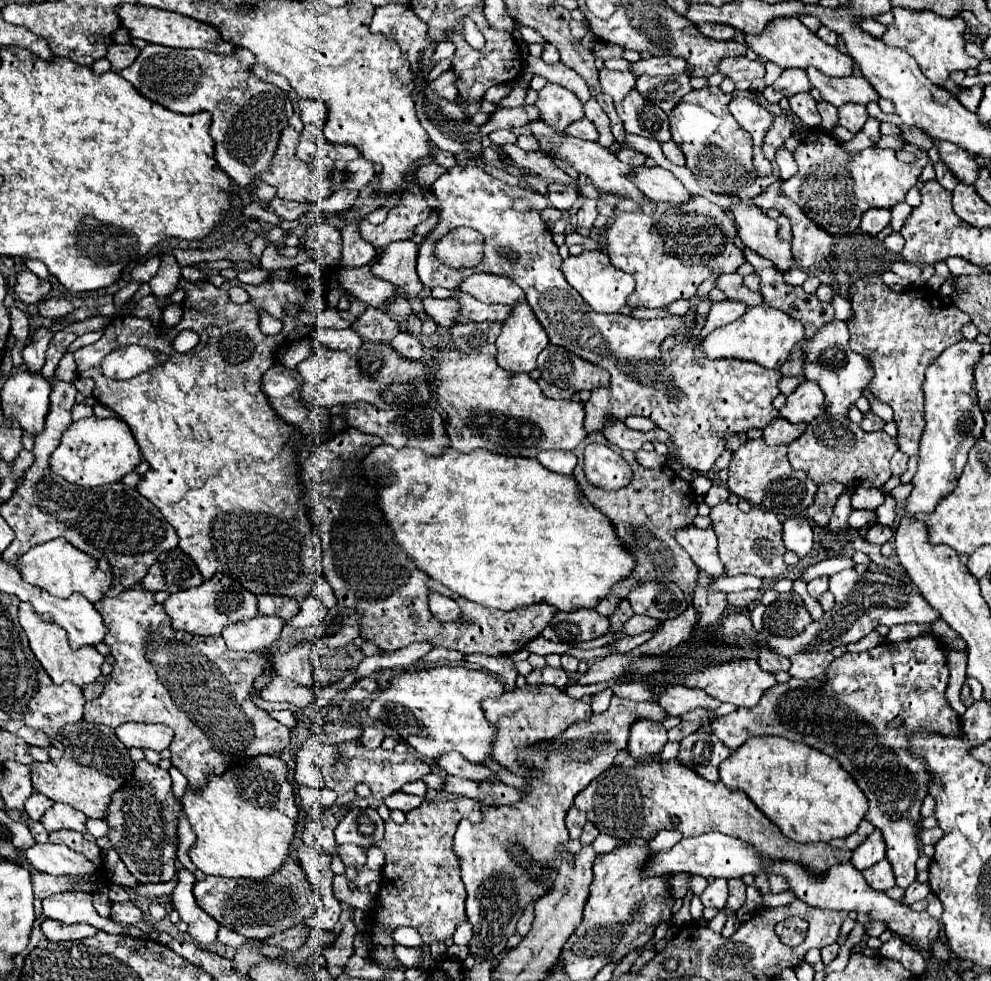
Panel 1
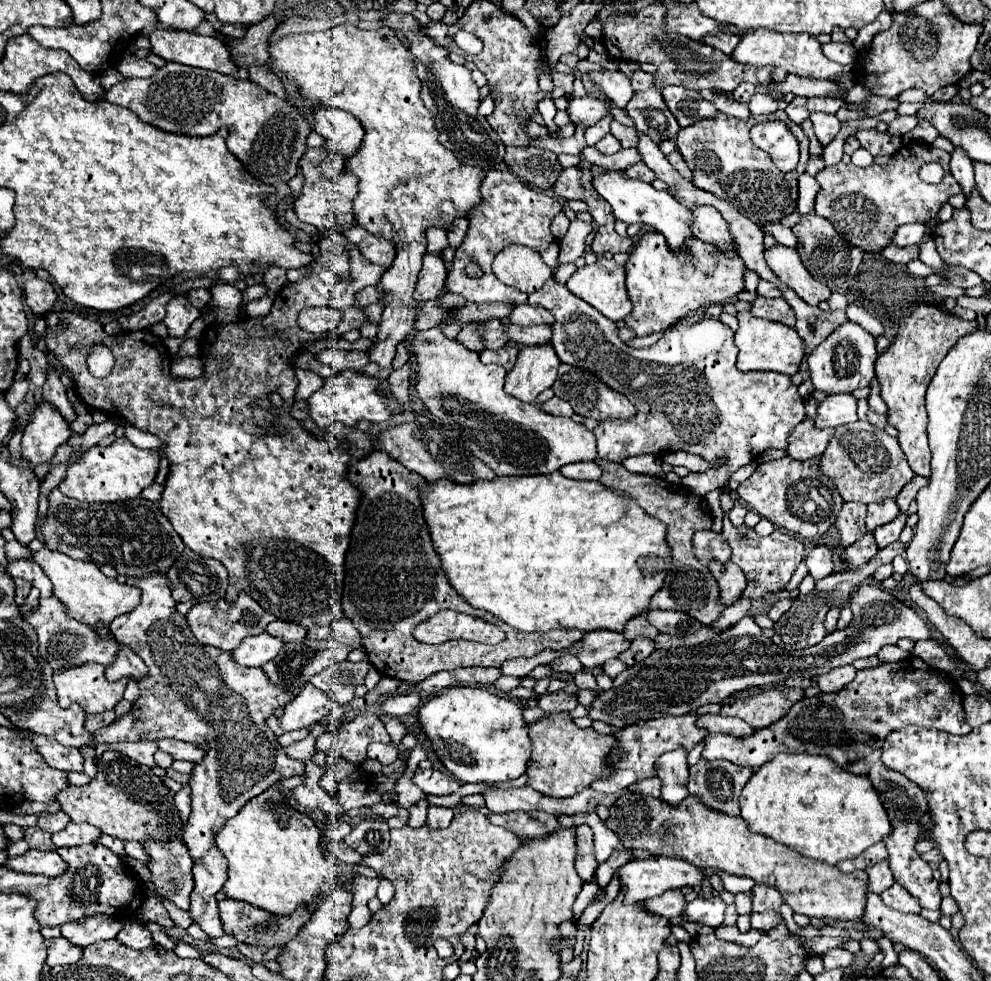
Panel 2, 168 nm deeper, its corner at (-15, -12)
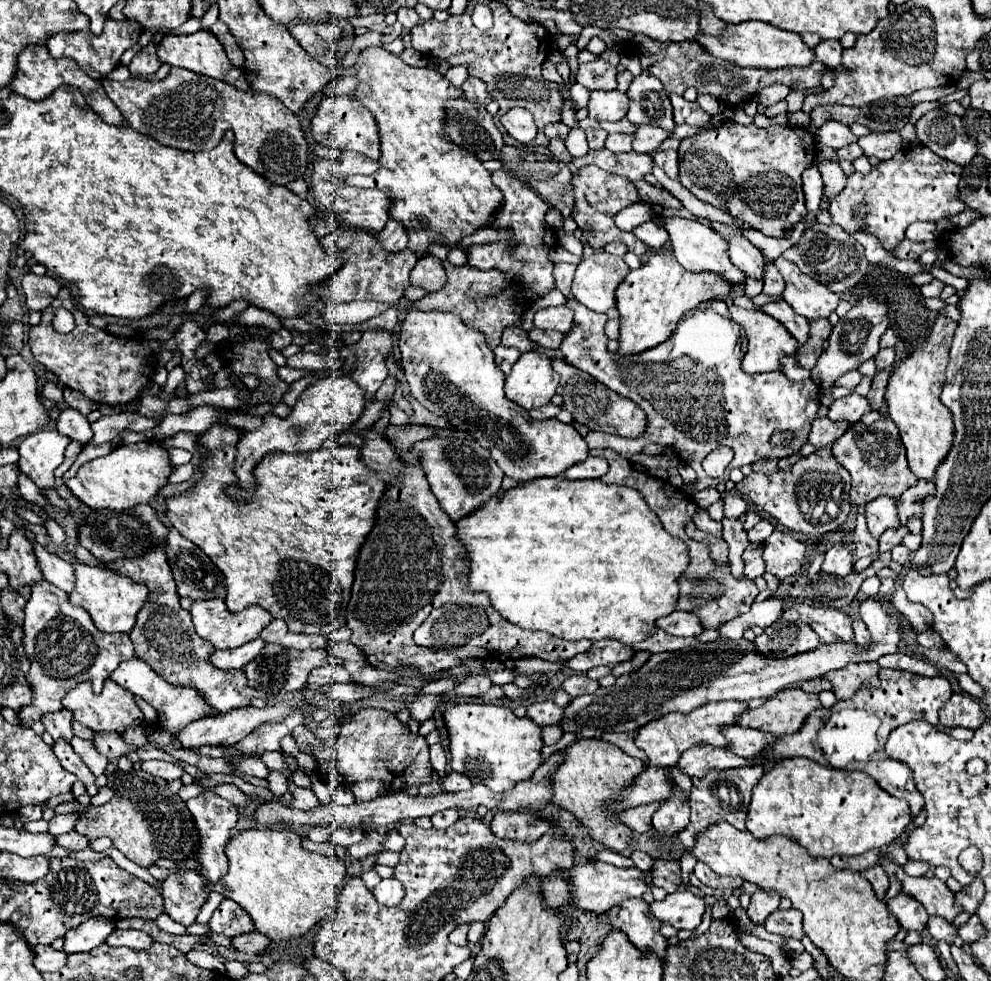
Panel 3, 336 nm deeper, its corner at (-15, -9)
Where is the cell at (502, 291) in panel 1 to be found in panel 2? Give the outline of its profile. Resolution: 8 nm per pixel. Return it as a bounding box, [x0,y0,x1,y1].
[510,304,554,326]

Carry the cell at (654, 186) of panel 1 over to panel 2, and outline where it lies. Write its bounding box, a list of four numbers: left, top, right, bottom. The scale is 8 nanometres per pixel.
[692,206,738,256]

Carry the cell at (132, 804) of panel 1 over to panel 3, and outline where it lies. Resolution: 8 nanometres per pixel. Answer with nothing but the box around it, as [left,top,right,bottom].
[162,869,208,925]

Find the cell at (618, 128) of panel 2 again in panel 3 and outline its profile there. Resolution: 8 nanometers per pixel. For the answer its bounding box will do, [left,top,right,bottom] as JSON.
[632,125,670,153]

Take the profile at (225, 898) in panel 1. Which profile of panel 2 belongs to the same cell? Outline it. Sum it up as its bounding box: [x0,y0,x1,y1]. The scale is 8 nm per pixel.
[218,898,310,946]

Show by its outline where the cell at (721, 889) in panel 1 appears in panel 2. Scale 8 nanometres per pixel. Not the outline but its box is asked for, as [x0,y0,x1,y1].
[682,896,726,926]

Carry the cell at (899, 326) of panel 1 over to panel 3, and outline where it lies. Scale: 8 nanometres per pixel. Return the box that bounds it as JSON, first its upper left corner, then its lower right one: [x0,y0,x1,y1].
[884,315,956,479]

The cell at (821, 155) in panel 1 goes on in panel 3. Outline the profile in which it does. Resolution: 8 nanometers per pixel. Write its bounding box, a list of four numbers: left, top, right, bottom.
[828,145,964,249]

